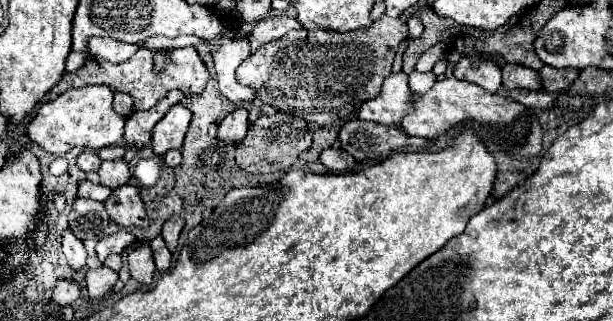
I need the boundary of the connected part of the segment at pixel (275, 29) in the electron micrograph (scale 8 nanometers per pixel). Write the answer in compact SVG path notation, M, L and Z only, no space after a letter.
M268 16L264 20L260 20L252 32L248 32L246 40L250 42L252 50L256 50L258 46L272 42L276 38L282 38L286 32L302 28L302 24L296 18L288 18L288 16Z

